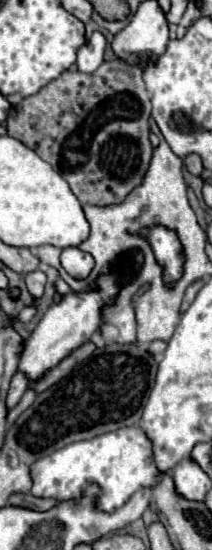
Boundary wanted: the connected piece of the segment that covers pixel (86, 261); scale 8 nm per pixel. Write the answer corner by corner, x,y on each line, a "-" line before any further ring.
66,248
60,256
62,266
66,268
66,272
70,272
76,278
86,278
90,274
90,270
94,268
94,258
78,248

